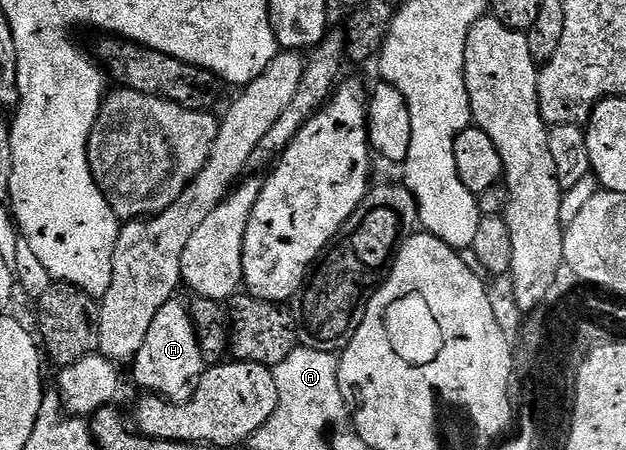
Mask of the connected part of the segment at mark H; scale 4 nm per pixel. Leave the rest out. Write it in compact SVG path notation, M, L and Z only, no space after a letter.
M175 298L169 300L164 306L160 306L160 310L156 314L156 322L152 322L152 330L148 330L148 338L144 338L144 346L140 346L140 350L135 354L132 361L134 380L143 388L141 391L146 394L161 396L163 400L175 404L182 404L185 400L193 398L202 373L208 367L198 345L198 335L194 332L194 324L190 320L190 309L185 303L181 304L180 300Z

